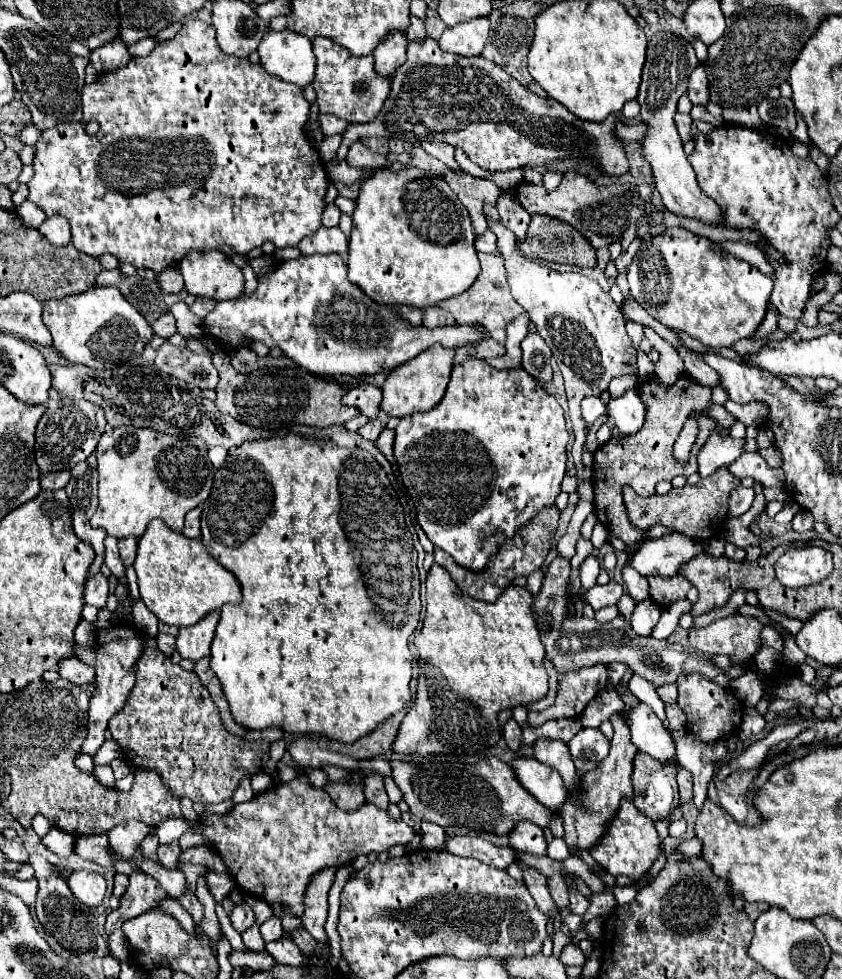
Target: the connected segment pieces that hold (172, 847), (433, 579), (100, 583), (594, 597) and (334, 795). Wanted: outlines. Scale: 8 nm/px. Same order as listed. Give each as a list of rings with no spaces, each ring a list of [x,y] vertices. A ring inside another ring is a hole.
[[[177,841],[175,843],[167,843],[167,845],[159,845],[159,849],[157,849],[157,857],[167,869],[175,869],[179,853],[181,853],[181,849],[179,849]]]
[[[433,565],[429,569],[427,575],[427,607],[425,607],[425,621],[423,621],[423,629],[421,633],[415,637],[415,647],[419,651],[419,679],[417,679],[417,695],[415,695],[415,703],[413,707],[407,711],[401,727],[399,727],[399,735],[393,741],[393,749],[399,753],[405,753],[409,761],[419,761],[423,755],[437,755],[437,753],[455,753],[455,755],[483,755],[489,747],[493,747],[499,739],[501,739],[501,731],[497,725],[497,713],[503,709],[511,709],[515,705],[527,705],[527,703],[535,703],[539,699],[543,699],[547,695],[547,669],[543,667],[543,657],[545,657],[545,649],[541,643],[541,635],[537,629],[537,623],[533,619],[533,613],[529,609],[531,605],[531,593],[525,587],[507,587],[507,591],[503,591],[503,595],[499,595],[499,599],[495,603],[479,603],[477,599],[467,599],[467,595],[461,595],[461,591],[455,587],[455,581],[451,579],[451,575],[447,575],[447,571],[439,565]]]
[[[103,573],[87,579],[87,583],[85,583],[85,603],[103,609],[107,595],[109,595],[109,581]]]
[[[609,581],[607,585],[595,585],[591,591],[587,591],[585,599],[597,611],[607,605],[617,605],[621,595],[623,595],[623,587],[615,581]]]
[[[353,775],[353,783],[329,783],[325,791],[341,811],[355,811],[365,803],[363,781],[359,775]]]

